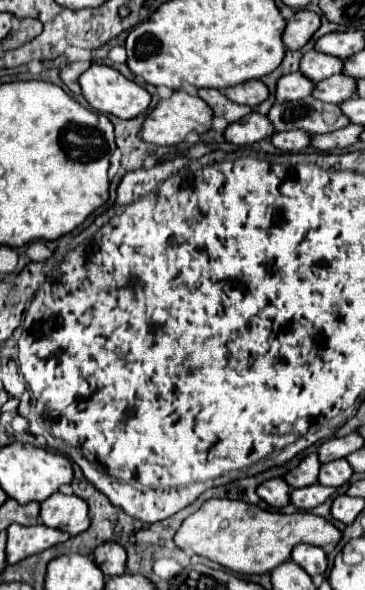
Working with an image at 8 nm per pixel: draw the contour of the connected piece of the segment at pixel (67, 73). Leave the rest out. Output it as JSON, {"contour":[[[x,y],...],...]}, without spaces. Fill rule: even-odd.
{"contour":[[[86,60],[86,62],[72,62],[72,64],[66,64],[66,66],[62,68],[62,72],[60,72],[64,84],[66,84],[66,86],[76,94],[76,96],[82,94],[80,84],[78,84],[78,78],[80,78],[80,74],[86,72],[90,66],[92,66],[90,60]]]}

